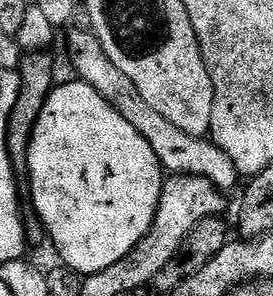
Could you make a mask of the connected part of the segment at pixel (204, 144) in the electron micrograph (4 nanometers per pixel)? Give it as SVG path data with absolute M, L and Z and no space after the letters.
M84 31L73 32L69 36L69 56L73 59L73 68L77 71L74 73L79 79L99 90L105 101L115 110L119 110L119 114L123 114L123 118L127 118L127 122L131 122L131 126L139 130L139 134L143 134L143 139L151 145L151 150L155 150L155 158L159 158L166 173L207 178L220 192L232 193L232 188L236 186L237 180L239 181L235 162L231 162L231 158L227 158L227 154L223 154L223 150L214 144L212 139L183 134L179 126L167 122L167 118L159 118L159 114L155 114L155 110L151 110L151 106L143 102L143 94L135 90L131 78L127 78L127 74L123 74L123 70L119 70L119 66L115 66L115 62L107 58L99 38L94 36L92 31Z

